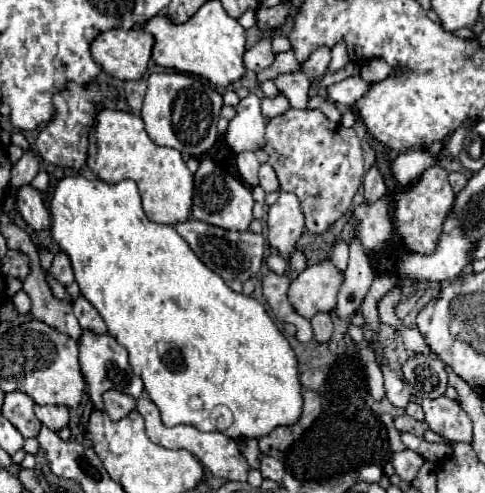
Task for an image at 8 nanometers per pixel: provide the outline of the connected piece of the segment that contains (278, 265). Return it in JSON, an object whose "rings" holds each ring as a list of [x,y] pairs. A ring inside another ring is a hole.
{"rings":[[[269,254],[267,266],[269,266],[269,270],[273,270],[275,274],[283,274],[285,268],[287,268],[287,262],[285,262],[279,254]]]}

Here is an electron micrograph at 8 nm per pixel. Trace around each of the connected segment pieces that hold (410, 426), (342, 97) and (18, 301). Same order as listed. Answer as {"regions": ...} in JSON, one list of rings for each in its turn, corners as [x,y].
{"regions":[[[[407,414],[395,418],[395,426],[397,426],[399,432],[411,432],[411,434],[415,434],[417,430],[419,430],[419,432],[425,432],[425,430],[427,430],[425,424],[421,424],[419,420],[415,420],[415,418],[407,416]]],[[[361,76],[345,78],[339,84],[333,84],[327,88],[327,94],[333,102],[341,106],[353,106],[359,98],[363,98],[369,92],[369,84]]],[[[19,290],[11,300],[13,300],[13,304],[15,304],[15,308],[17,308],[19,314],[29,314],[29,310],[31,310],[31,300],[29,300],[29,296],[27,296],[23,290]]]]}

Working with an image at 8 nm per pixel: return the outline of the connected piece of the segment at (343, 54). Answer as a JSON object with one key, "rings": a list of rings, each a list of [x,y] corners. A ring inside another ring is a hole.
{"rings":[[[343,42],[335,44],[333,46],[333,52],[331,52],[331,64],[329,64],[329,72],[335,72],[339,68],[343,68],[347,62],[349,62],[349,56],[347,56],[347,46]]]}

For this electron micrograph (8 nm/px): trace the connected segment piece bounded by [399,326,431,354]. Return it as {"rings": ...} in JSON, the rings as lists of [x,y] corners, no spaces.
{"rings":[[[401,326],[399,332],[403,334],[403,342],[405,342],[407,352],[411,352],[411,354],[415,354],[415,352],[429,354],[431,352],[431,348],[425,344],[425,340],[423,340],[423,336],[421,336],[421,332],[417,328],[405,328],[405,326]]]}

